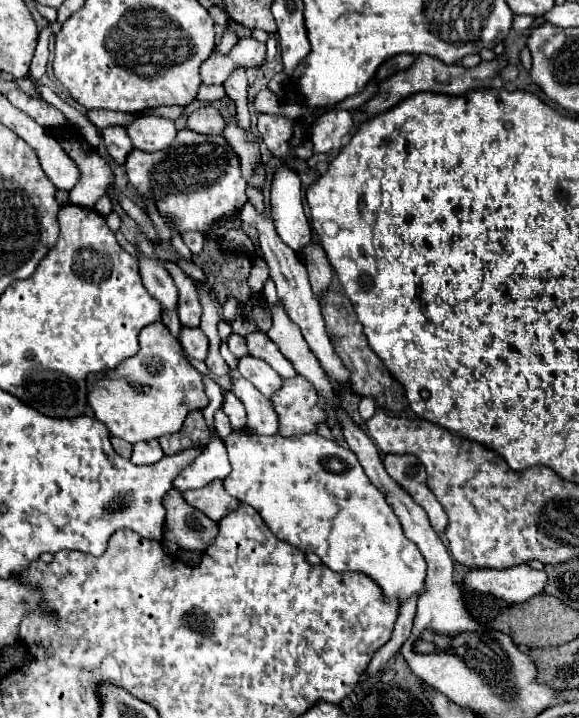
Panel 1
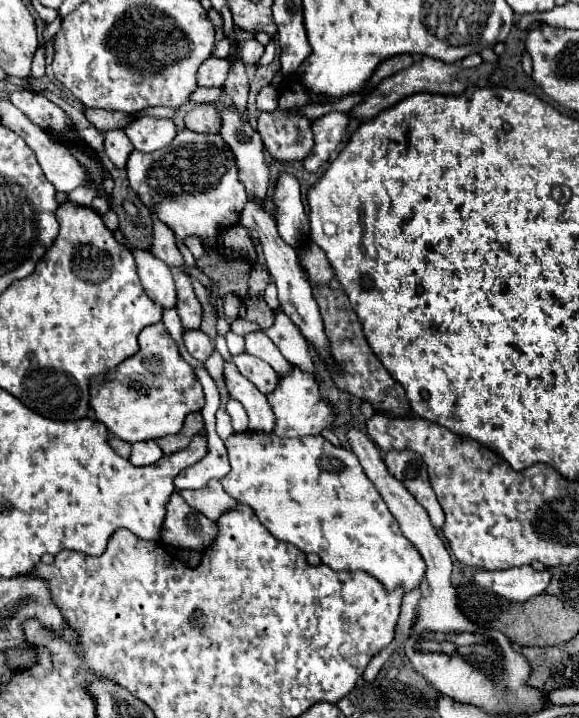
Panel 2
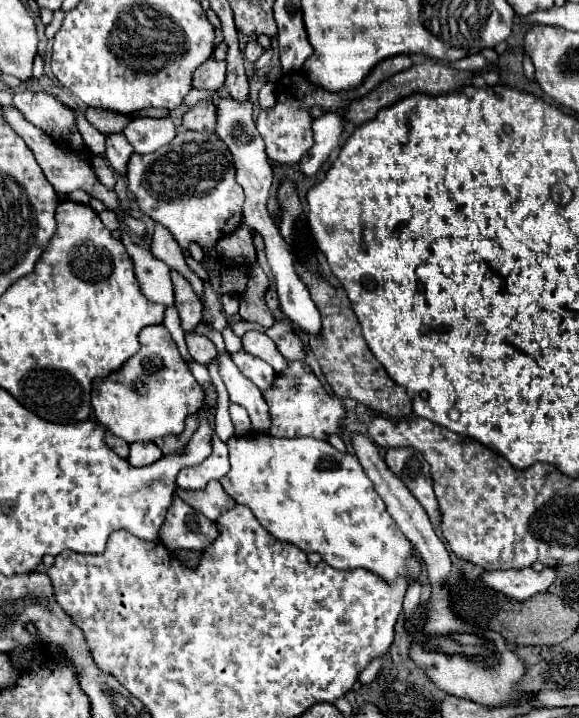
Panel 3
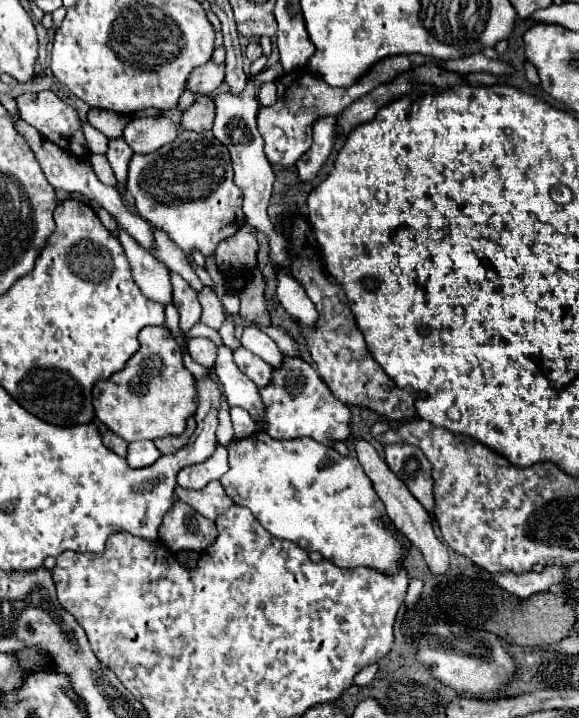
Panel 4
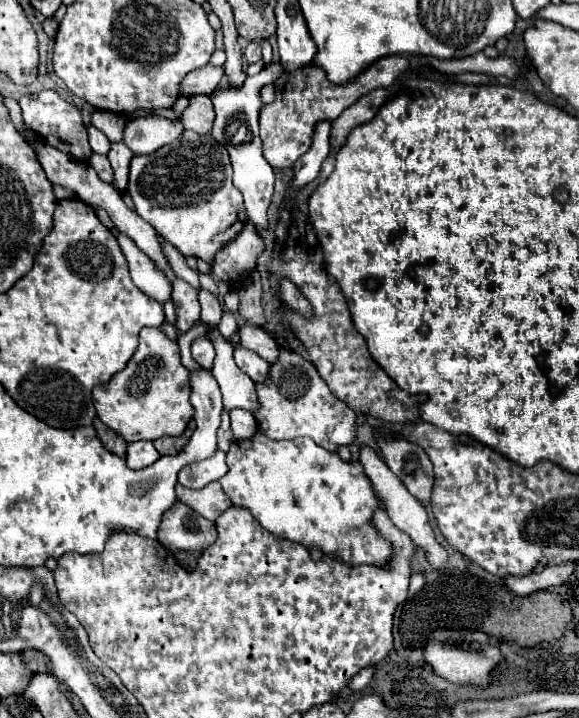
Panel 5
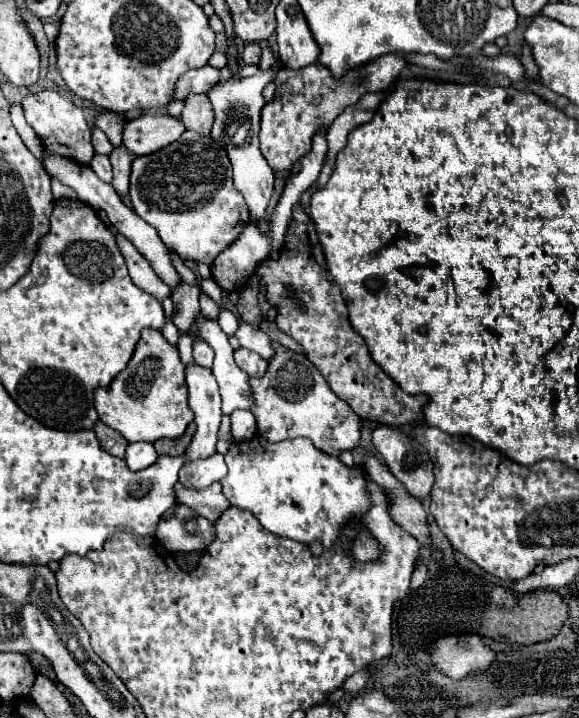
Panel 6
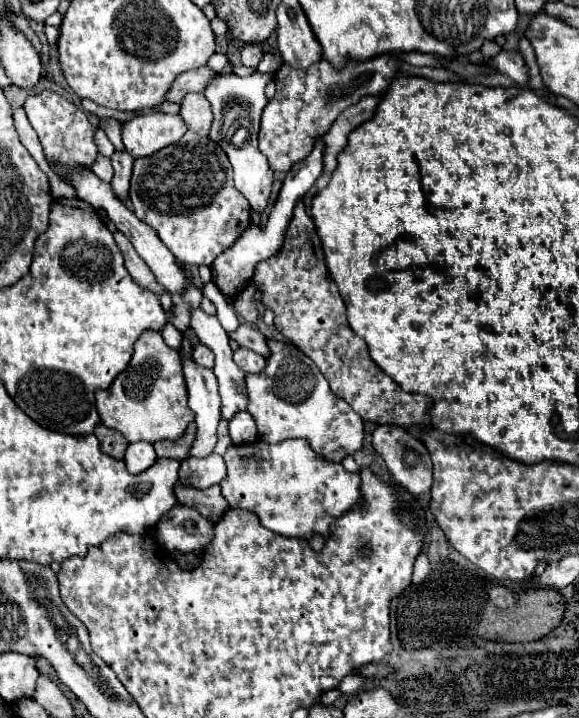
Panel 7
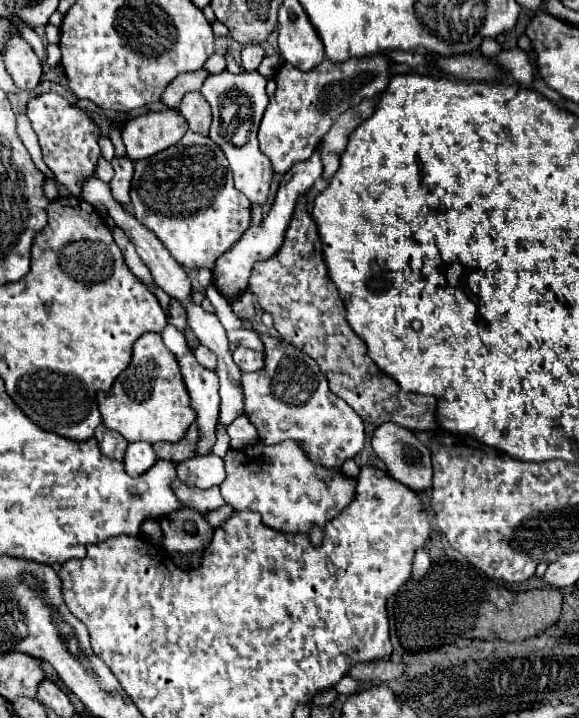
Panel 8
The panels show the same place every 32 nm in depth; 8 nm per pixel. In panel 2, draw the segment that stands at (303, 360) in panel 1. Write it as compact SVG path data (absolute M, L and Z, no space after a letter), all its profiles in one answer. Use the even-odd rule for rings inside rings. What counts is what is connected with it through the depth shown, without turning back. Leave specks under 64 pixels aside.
M278 312L274 326L264 332L270 336L270 340L278 346L278 350L290 364L302 366L304 372L310 372L316 380L320 380L304 336L298 332L298 326L292 320L288 320L288 316L284 312Z

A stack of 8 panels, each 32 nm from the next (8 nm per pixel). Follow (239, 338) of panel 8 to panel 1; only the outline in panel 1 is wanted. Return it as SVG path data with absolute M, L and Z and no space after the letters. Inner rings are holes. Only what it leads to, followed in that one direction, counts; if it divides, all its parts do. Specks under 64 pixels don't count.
M252 332L246 336L248 352L264 362L268 362L282 378L290 378L296 374L294 366L280 354L278 346L264 334L264 332Z

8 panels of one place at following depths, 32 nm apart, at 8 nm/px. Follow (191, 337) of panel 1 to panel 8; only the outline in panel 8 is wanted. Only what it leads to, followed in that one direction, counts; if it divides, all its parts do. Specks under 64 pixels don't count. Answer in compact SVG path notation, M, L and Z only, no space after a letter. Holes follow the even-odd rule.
M198 346L198 348L194 350L194 356L196 356L196 360L198 360L204 368L208 368L208 370L216 370L216 364L218 364L216 354L210 352L206 346Z

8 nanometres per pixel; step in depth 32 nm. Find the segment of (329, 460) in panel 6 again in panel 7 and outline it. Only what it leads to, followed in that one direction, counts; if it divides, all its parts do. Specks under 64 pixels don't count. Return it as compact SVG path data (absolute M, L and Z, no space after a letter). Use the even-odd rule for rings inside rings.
M256 440L246 446L230 446L224 454L228 476L222 480L222 496L236 510L258 514L260 522L276 534L310 538L314 532L328 536L328 526L360 502L360 474L346 472L342 464L318 460L304 440L266 444Z

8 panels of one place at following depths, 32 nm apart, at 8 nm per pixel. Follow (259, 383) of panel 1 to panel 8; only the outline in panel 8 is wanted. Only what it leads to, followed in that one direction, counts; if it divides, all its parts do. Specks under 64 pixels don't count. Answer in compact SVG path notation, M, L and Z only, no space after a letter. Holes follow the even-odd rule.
M238 346L234 350L234 362L242 372L256 372L256 370L262 370L264 356L262 356L262 352Z

